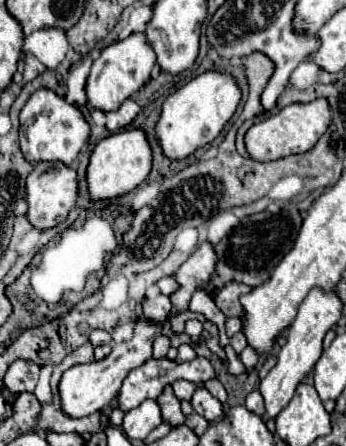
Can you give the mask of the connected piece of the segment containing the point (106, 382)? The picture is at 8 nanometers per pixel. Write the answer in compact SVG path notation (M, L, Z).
M144 316L136 318L132 338L112 344L112 352L106 358L92 360L88 364L78 364L78 366L72 366L70 370L66 370L60 380L60 400L62 400L64 412L72 418L82 418L82 416L102 410L106 404L116 400L116 396L120 392L120 384L128 376L128 372L152 358L152 344L162 334L162 326L168 322L170 322L168 318L164 322L148 320Z

